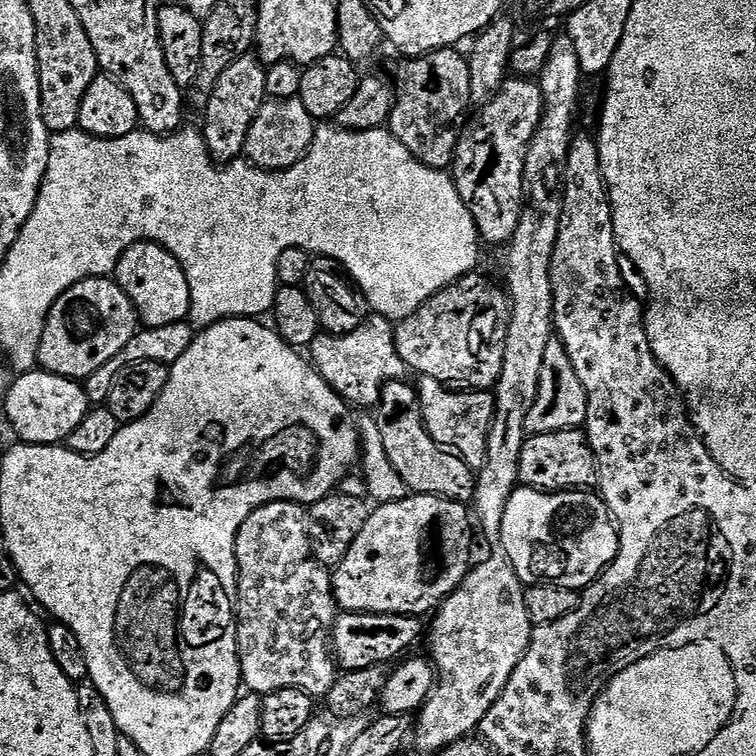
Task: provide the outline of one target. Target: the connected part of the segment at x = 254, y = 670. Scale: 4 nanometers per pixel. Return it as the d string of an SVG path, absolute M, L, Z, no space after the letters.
M275 500L255 508L250 518L242 522L236 535L234 619L243 687L252 694L302 690L313 698L327 697L338 675L328 633L337 615L338 607L332 594L332 572L312 555L305 509L295 500Z

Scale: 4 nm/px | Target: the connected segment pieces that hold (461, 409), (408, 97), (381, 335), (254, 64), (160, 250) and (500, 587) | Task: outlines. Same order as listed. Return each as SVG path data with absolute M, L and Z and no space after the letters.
M424 376L417 381L416 389L427 432L443 448L462 457L468 468L478 472L485 462L489 426L496 412L495 395L484 390L456 391L437 379Z
M439 48L425 56L405 59L405 64L396 72L395 100L386 123L387 131L402 142L418 162L430 168L451 169L452 159L456 157L456 143L469 115L468 108L473 107L468 57L463 51L456 51L460 50Z
M369 315L350 334L329 336L317 334L310 345L310 363L318 374L349 405L375 409L380 392L390 382L404 380L406 369L394 346L394 324L384 316Z
M255 55L240 56L238 62L229 66L222 73L222 78L218 78L218 86L214 86L214 94L202 112L204 142L217 165L230 164L244 156L247 134L258 118L267 96L266 68Z
M141 242L130 246L122 254L118 262L114 279L117 286L130 298L130 302L136 311L137 321L145 328L157 328L158 326L170 326L171 324L183 324L188 319L190 310L190 282L186 282L186 274L174 254L170 254L162 246Z
M497 554L477 563L460 588L436 608L426 644L428 640L427 655L442 679L415 717L418 751L439 754L454 742L471 737L506 690L510 674L514 674L532 641L534 625L526 610L524 589L507 556Z

